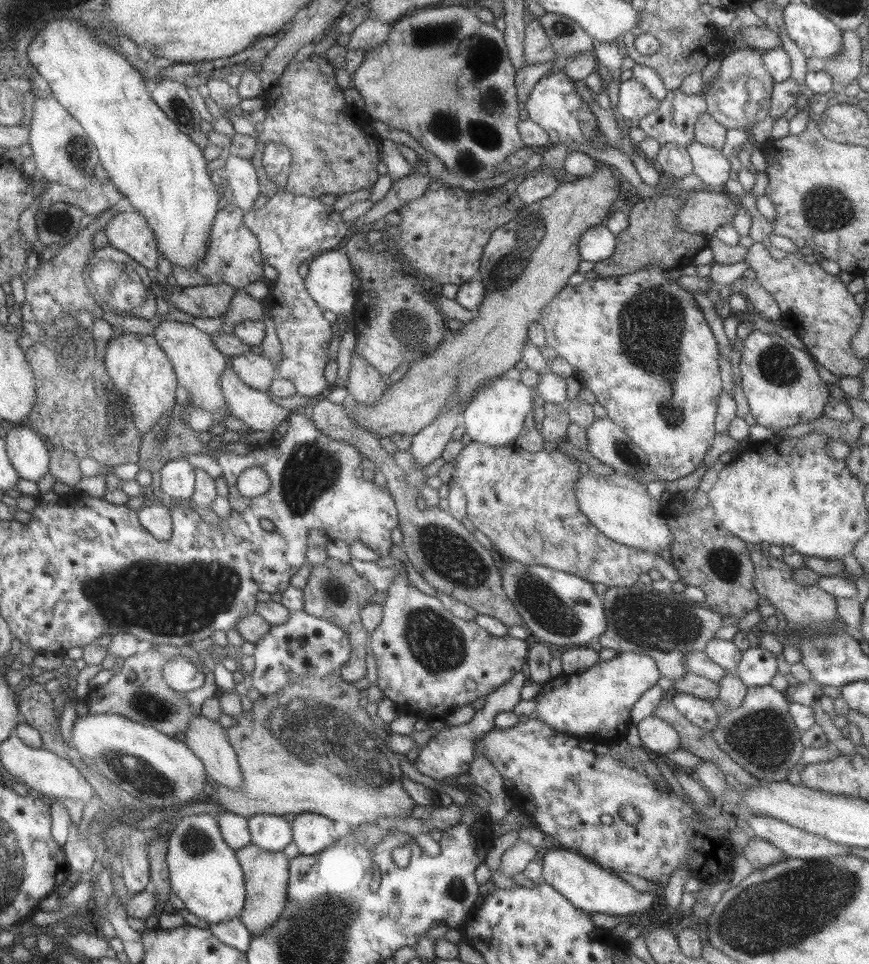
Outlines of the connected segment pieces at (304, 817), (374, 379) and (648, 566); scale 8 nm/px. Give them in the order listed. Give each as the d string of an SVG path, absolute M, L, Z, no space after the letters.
M302 813L295 816L291 823L292 842L297 846L299 855L310 856L322 852L333 845L338 836L334 822L313 813Z
M351 352L349 360L349 374L347 374L348 398L359 404L373 406L385 392L388 382L377 370L373 370L357 352Z
M471 440L457 453L455 473L451 482L458 484L465 493L466 518L475 529L489 538L493 550L517 560L524 565L540 564L558 571L568 572L590 583L604 584L606 587L636 586L640 574L647 570L657 570L669 582L679 580L673 565L663 560L657 553L619 544L601 534L579 510L574 497L574 482L579 478L579 462L569 459L566 453L539 450L530 453L517 446L487 446Z

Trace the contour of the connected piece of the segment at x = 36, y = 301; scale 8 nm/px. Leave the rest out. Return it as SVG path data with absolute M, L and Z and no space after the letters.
M112 209L101 211L95 219L80 230L69 243L64 243L58 248L55 256L39 263L37 275L31 276L24 284L24 300L29 304L35 323L51 324L55 317L63 313L75 314L84 309L93 316L102 316L102 305L95 299L93 292L86 287L85 277L87 262L90 254L95 249L92 245L93 237L98 230L104 230L109 219L114 215Z

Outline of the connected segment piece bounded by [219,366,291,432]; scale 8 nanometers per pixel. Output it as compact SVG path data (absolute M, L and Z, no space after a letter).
M229 366L219 376L219 389L221 389L221 395L225 399L225 405L227 405L231 416L241 420L251 431L272 432L291 413L291 411L271 402L267 394L249 388L243 382L240 382Z

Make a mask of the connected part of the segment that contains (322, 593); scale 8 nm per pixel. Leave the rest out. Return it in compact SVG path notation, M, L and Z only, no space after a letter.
M327 556L323 562L311 565L310 573L302 589L304 612L315 618L328 620L348 634L352 651L338 673L343 680L349 682L355 682L366 675L365 655L368 632L362 627L359 614L368 604L369 596L375 592L373 585L365 577L358 575L349 563L343 564L333 556Z

